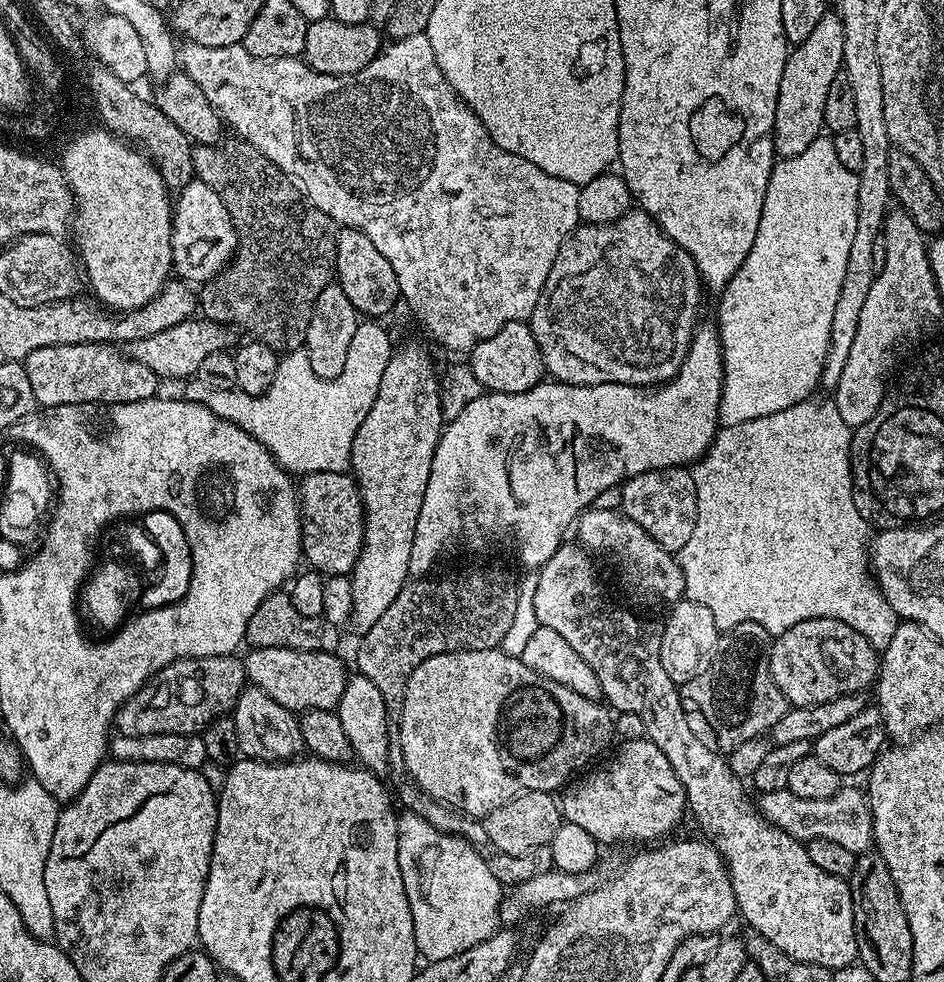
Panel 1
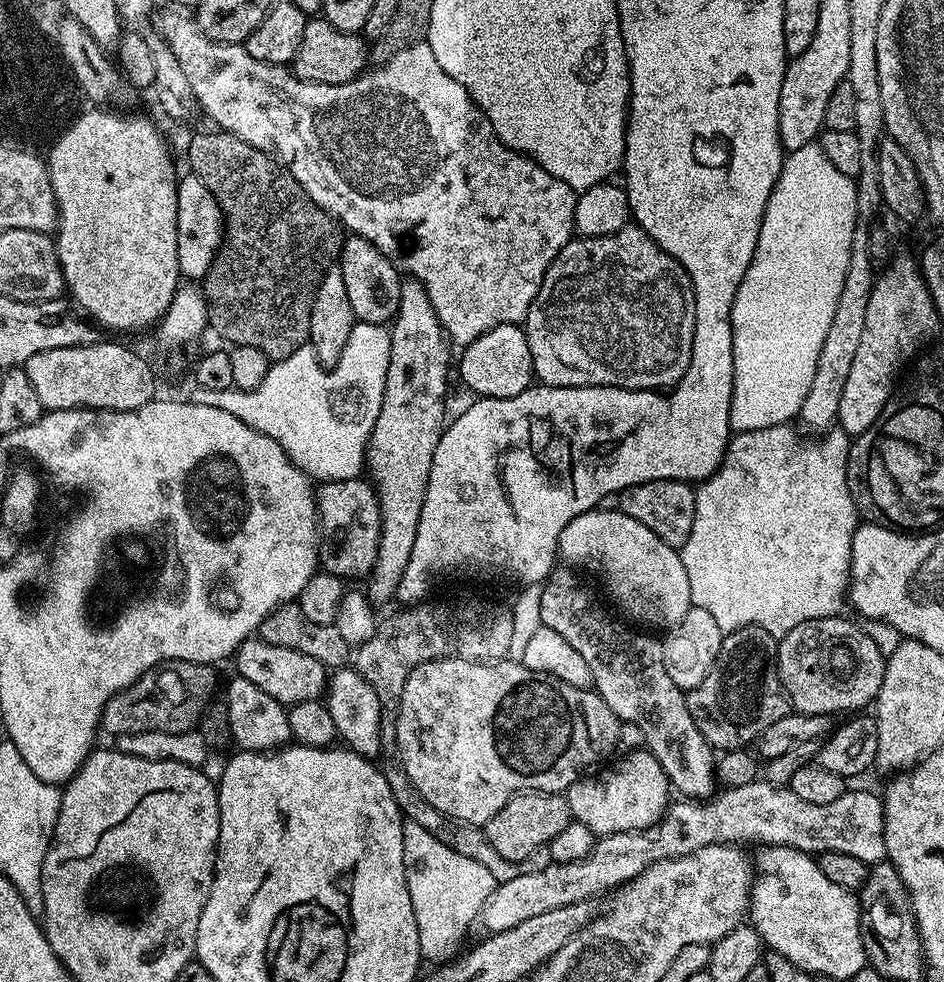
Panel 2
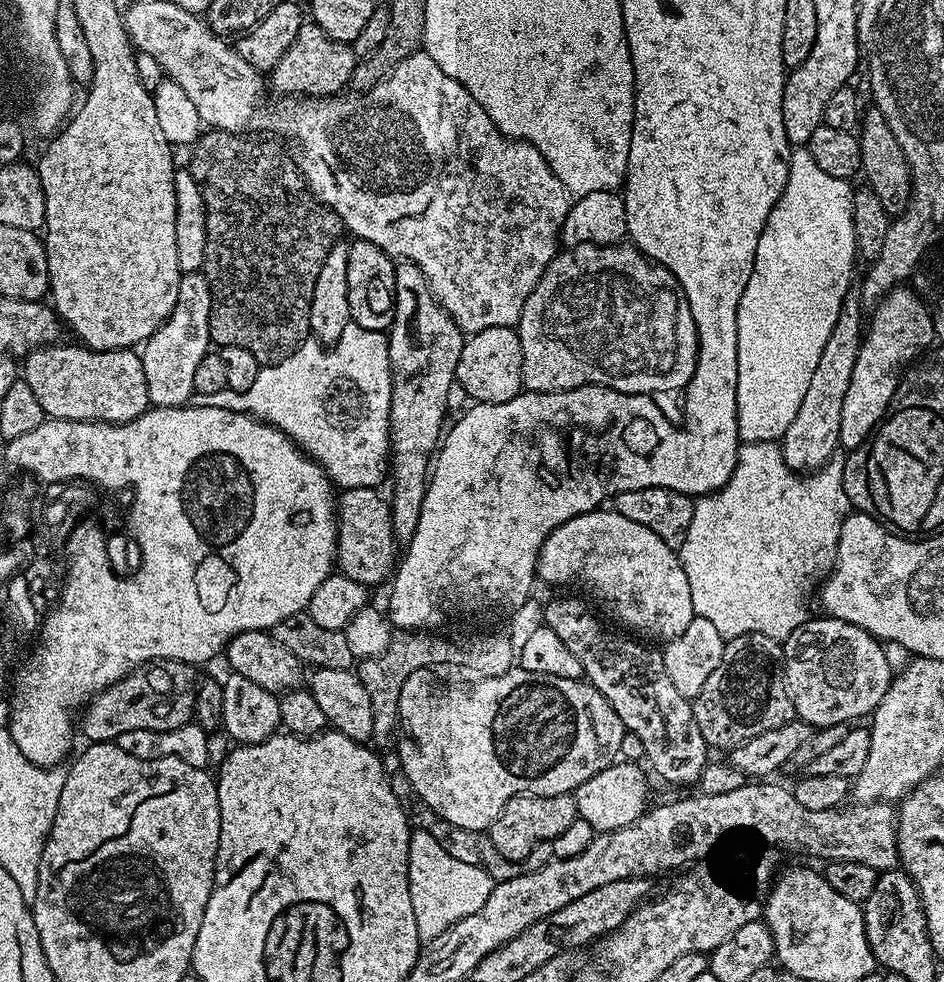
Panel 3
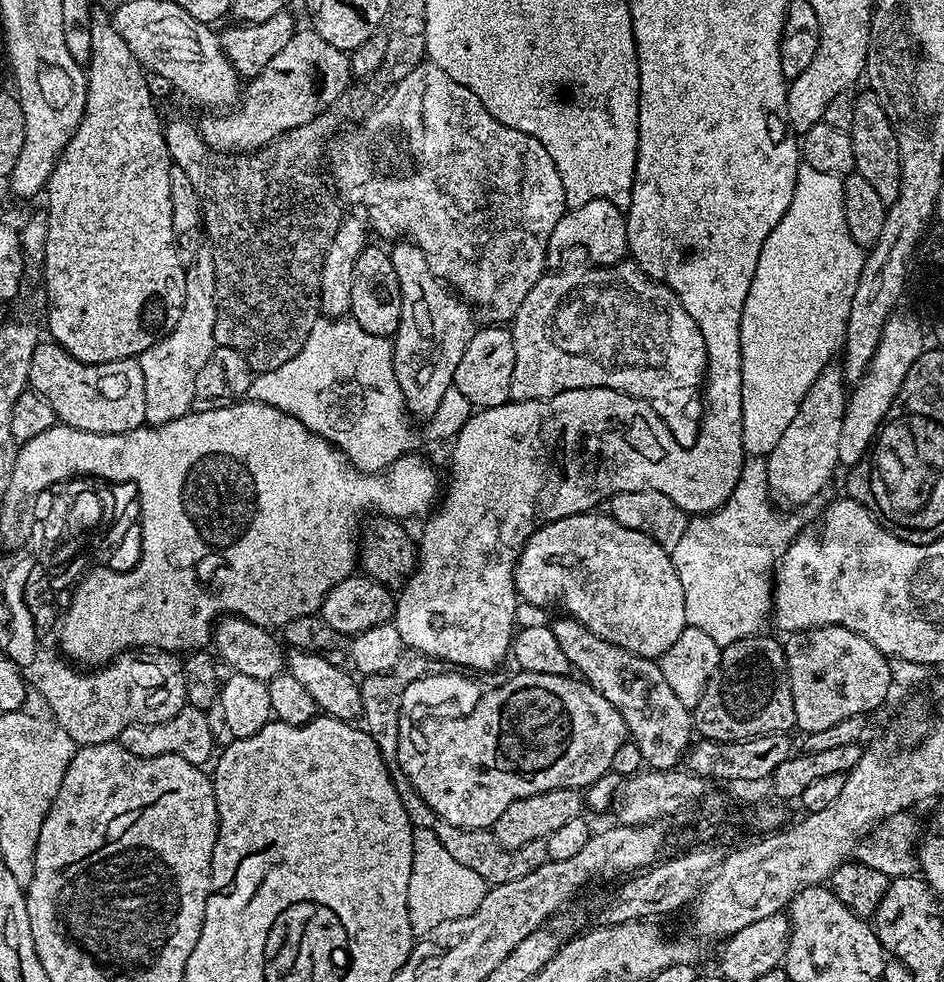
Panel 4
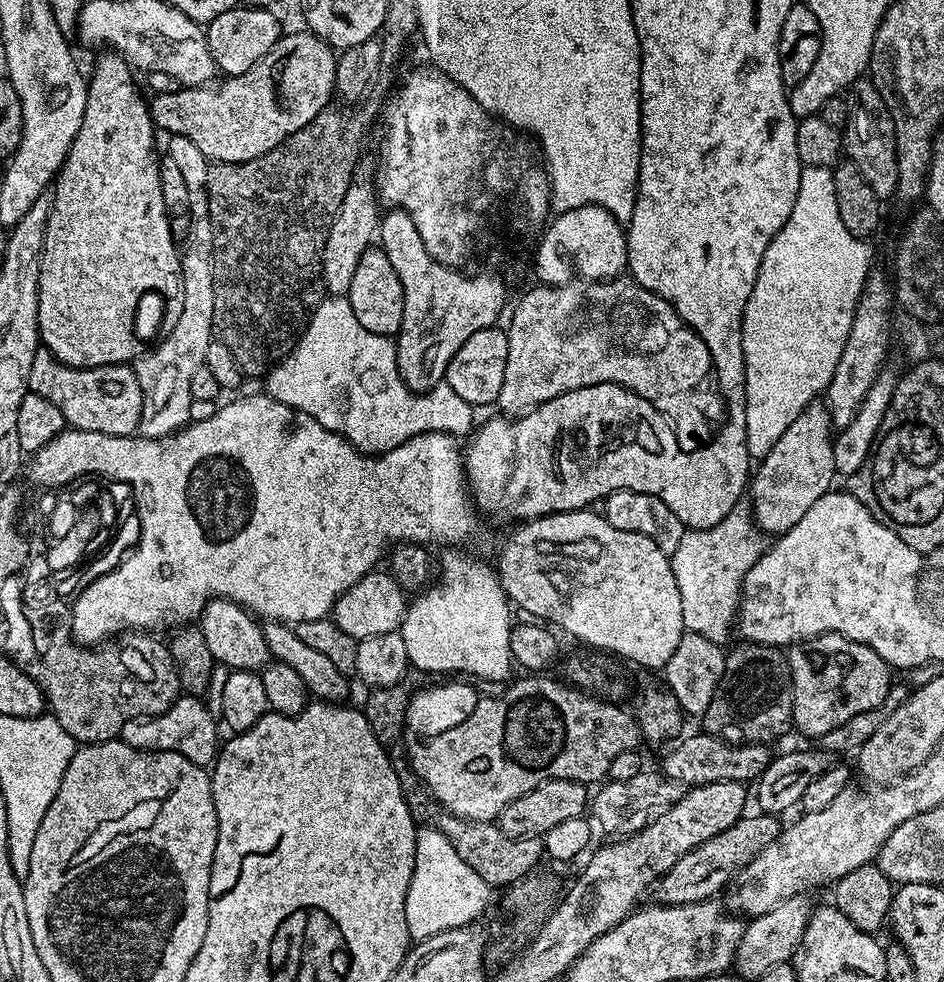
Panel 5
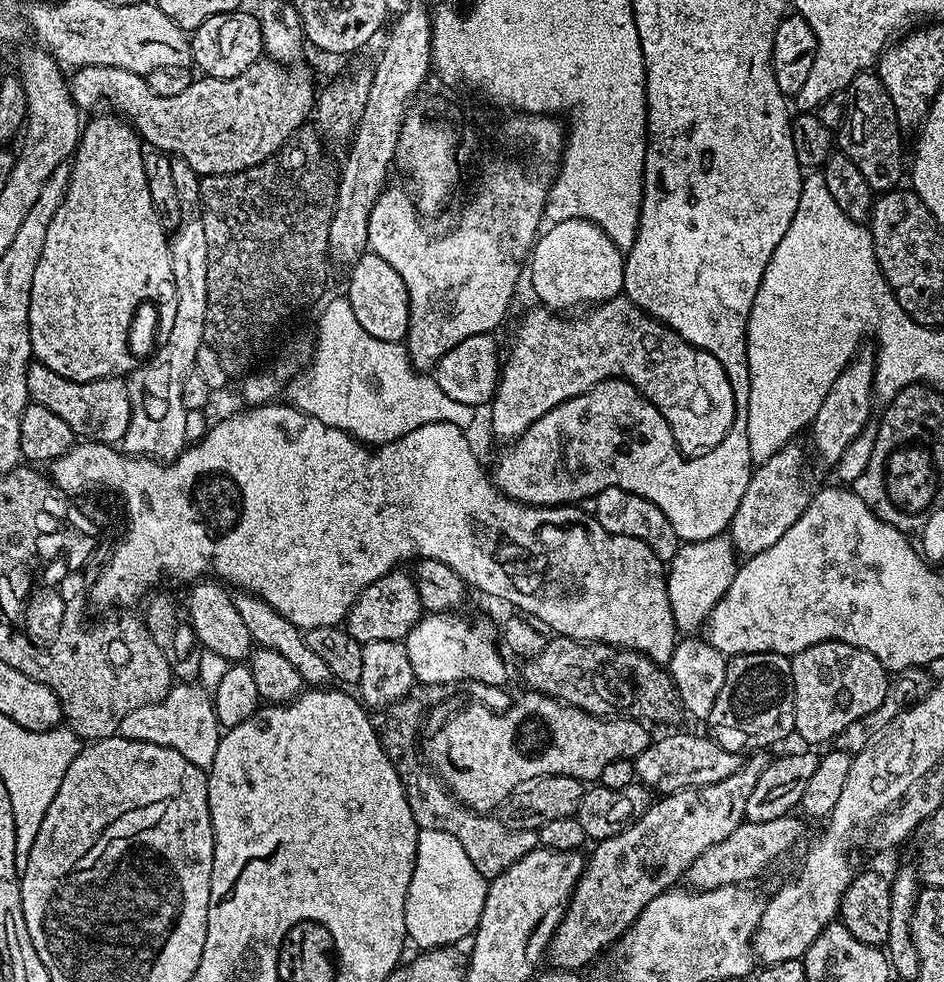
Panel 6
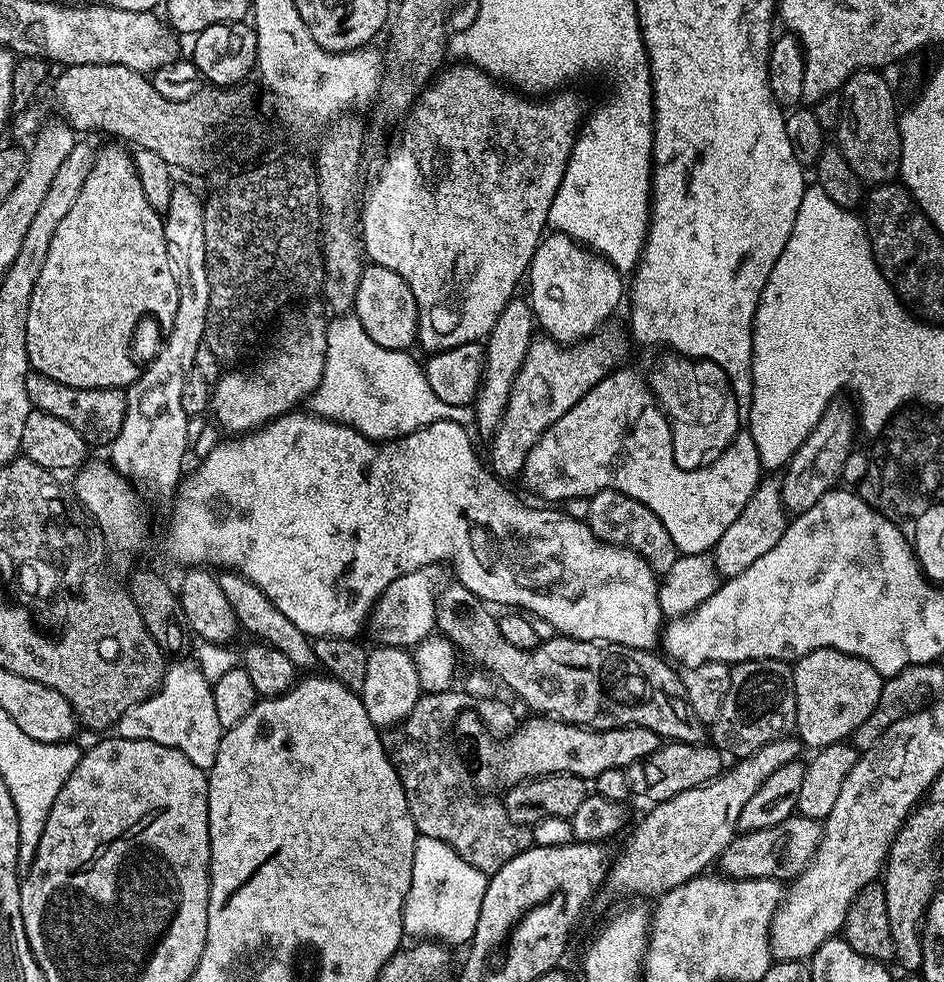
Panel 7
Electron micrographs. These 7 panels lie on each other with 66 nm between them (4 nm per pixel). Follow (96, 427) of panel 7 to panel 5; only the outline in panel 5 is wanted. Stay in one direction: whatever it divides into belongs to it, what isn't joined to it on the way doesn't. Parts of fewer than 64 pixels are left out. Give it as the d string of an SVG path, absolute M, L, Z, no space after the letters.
M41 346L37 348L34 362L30 365L28 391L58 406L58 410L62 410L65 425L78 432L130 436L140 427L142 386L136 377L135 367L128 364L71 368Z

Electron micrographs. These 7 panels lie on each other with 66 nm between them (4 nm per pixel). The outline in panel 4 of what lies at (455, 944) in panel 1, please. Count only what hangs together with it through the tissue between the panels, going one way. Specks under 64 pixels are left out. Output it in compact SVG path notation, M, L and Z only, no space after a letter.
M417 827L413 831L408 909L410 926L417 937L427 937L442 922L470 915L482 902L485 891L484 879L474 874L474 870L459 864L446 850L446 846L442 846L432 828Z

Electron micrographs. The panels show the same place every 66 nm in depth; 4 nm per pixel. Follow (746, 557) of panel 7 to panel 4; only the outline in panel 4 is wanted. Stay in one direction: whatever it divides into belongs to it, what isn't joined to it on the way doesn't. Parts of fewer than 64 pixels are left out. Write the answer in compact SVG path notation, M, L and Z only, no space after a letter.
M836 362L826 365L810 386L810 390L806 390L790 426L786 426L782 438L778 438L778 446L774 446L774 450L769 452L766 457L768 487L777 505L808 504L831 482L832 475L835 474L836 468L838 469L840 464L838 441L842 435L842 418L844 417L844 407L848 404L848 393L849 389L846 387L844 369Z

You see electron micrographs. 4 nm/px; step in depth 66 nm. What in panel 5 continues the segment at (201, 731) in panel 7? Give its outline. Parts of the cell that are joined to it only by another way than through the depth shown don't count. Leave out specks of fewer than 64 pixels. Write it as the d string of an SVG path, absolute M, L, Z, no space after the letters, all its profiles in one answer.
M184 694L162 714L126 722L119 739L143 752L177 752L190 758L190 762L208 766L218 755L216 724L217 717L210 714L203 699Z

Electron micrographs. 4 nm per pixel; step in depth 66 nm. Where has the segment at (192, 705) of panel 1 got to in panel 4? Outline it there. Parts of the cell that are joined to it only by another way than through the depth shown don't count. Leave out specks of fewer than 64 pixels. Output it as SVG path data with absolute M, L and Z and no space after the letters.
M126 650L119 656L109 659L99 670L76 670L68 672L61 684L56 684L52 692L44 696L46 703L52 707L51 719L57 726L70 734L78 746L85 744L111 744L126 730L126 726L135 724L161 724L174 714L178 714L188 703L184 665L179 655L159 650Z

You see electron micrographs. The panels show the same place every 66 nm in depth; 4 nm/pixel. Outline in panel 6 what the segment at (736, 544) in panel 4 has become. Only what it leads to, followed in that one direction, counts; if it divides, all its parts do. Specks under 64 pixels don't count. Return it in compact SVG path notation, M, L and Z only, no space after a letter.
M727 535L702 542L684 542L666 568L668 594L677 629L684 634L696 634L705 627L708 616L724 598L730 582L734 582L738 553Z

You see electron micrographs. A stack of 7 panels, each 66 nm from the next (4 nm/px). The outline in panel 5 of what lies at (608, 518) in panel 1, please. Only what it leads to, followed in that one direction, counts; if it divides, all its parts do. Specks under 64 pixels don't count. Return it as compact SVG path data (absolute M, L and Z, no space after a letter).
M581 510L578 512L559 512L549 516L539 516L537 520L525 520L517 523L511 531L518 540L518 546L510 546L512 556L497 555L494 560L494 567L500 573L500 585L504 587L509 601L517 609L525 608L529 612L529 617L540 622L547 622L555 626L561 633L569 632L576 640L581 640L584 644L589 644L589 649L599 650L604 654L611 654L613 657L625 656L628 660L644 668L656 668L662 670L665 663L674 654L675 647L681 642L685 634L684 623L682 622L682 600L678 591L677 579L674 577L671 559L667 553L652 538L647 538L644 534L634 534L630 530L618 530L618 526L610 526L610 522L604 515L596 510Z

